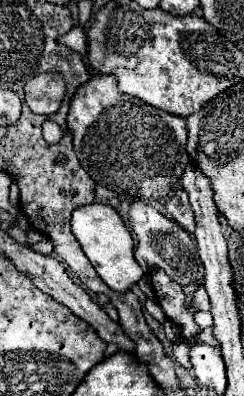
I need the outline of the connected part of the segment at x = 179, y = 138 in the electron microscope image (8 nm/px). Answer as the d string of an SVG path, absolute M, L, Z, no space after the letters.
M96 74L76 90L70 102L68 128L84 170L98 186L118 194L140 200L166 198L190 164L184 118L120 92L114 76Z

